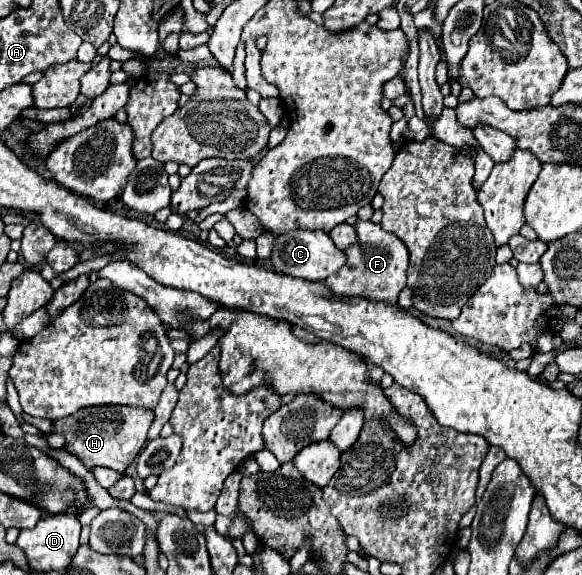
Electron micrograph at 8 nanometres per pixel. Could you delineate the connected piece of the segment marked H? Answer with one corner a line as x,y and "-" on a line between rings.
98,405
80,409
76,415
70,415
68,419
54,421
54,433
62,433
66,437
66,451
76,455
88,469
102,465
118,473
124,473
124,469
144,447
152,419
152,409
132,405

